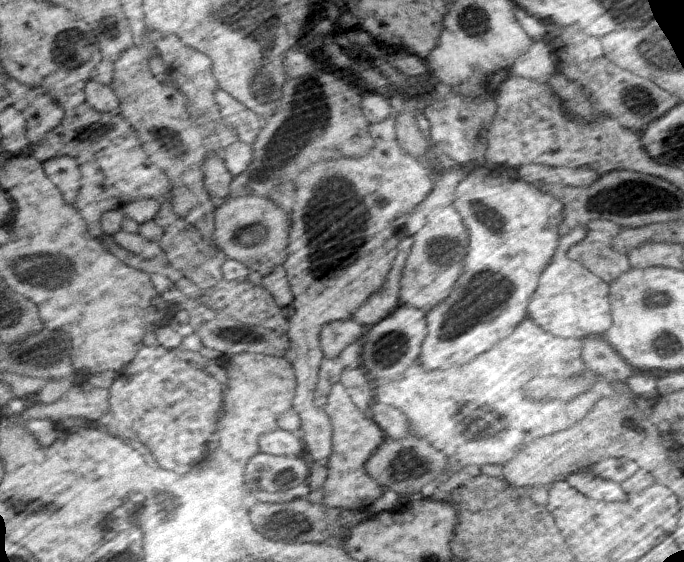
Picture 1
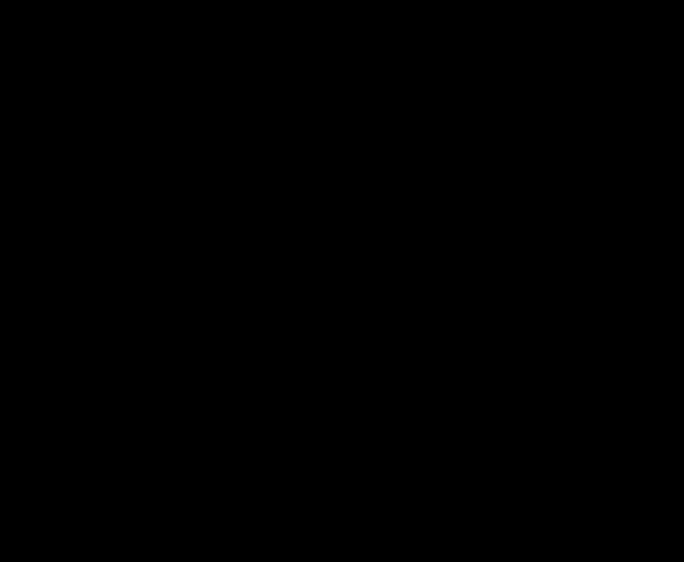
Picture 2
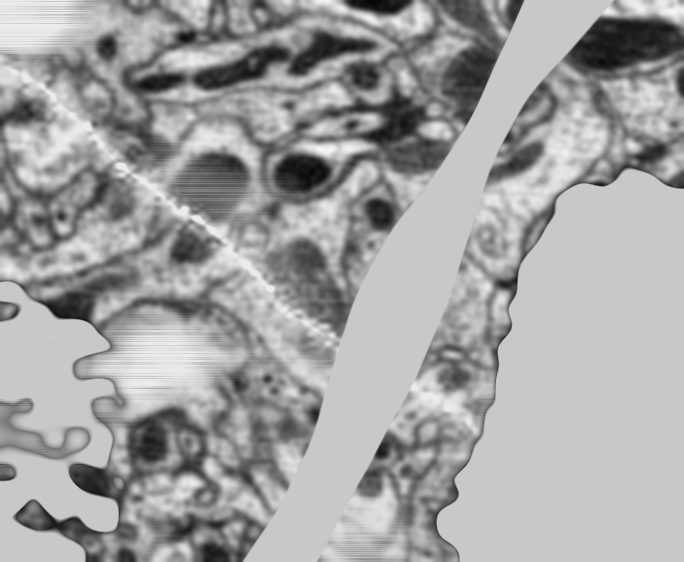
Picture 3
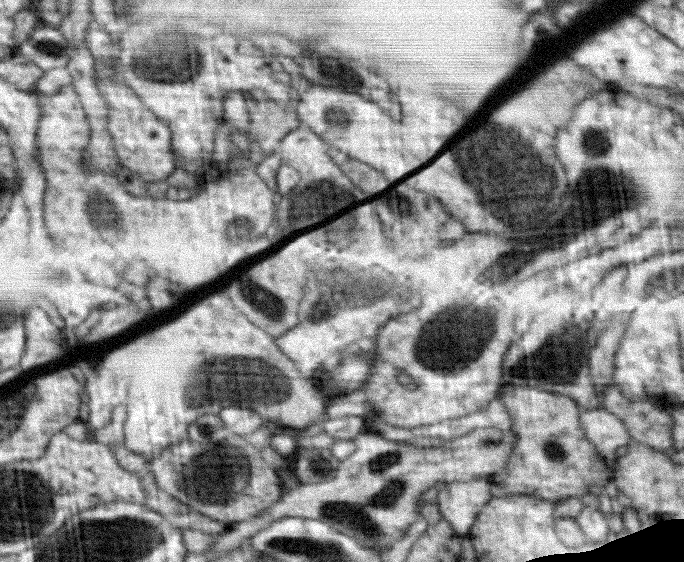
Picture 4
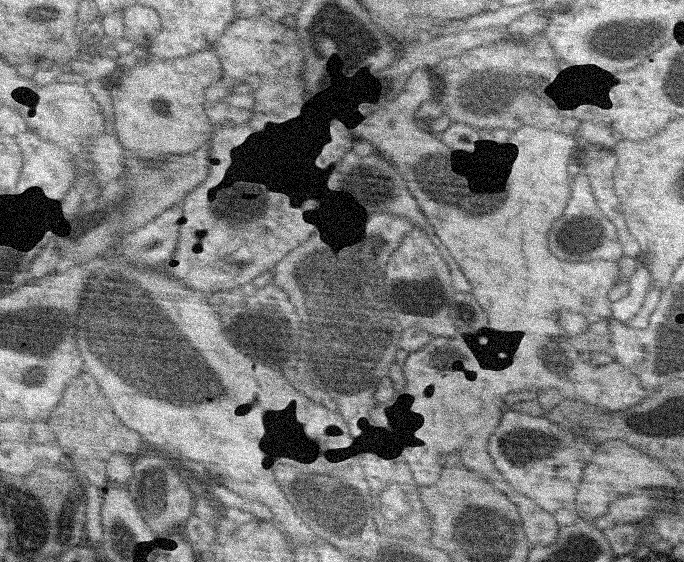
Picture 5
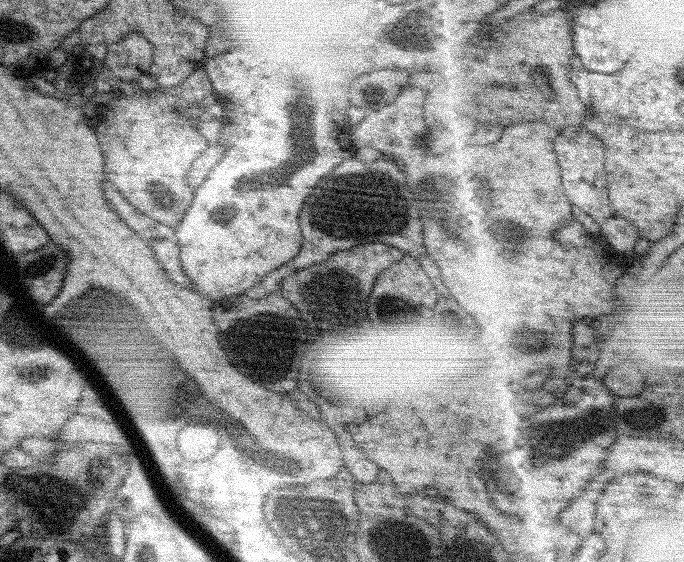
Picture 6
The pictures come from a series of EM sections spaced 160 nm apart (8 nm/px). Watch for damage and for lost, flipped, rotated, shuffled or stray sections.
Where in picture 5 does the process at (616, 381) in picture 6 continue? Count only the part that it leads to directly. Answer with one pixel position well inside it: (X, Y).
(492, 208)

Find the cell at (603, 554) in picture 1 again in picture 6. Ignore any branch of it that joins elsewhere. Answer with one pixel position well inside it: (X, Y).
(180, 44)

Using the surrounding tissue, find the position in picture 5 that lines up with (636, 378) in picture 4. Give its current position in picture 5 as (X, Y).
(64, 148)

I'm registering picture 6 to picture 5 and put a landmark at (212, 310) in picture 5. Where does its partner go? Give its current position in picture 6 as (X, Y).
(204, 328)

